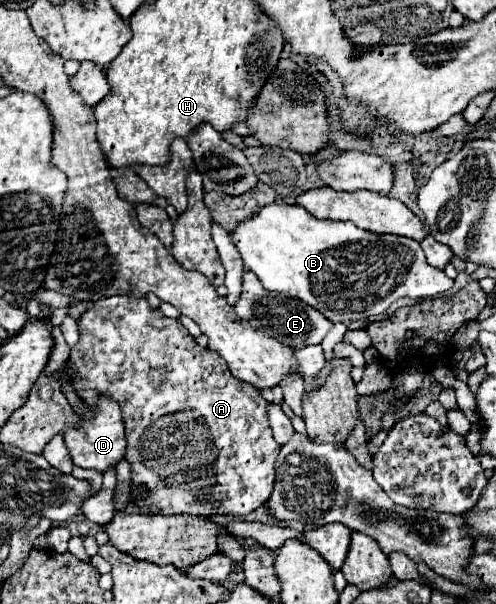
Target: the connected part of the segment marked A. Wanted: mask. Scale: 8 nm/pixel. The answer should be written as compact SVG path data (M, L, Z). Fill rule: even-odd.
M111 296L111 298L103 298L97 300L91 308L87 308L81 318L79 318L79 330L81 330L81 338L79 342L71 348L71 374L73 376L73 386L77 390L77 396L91 408L99 402L101 396L111 396L123 414L123 422L125 422L125 438L127 438L127 462L131 466L131 482L133 488L145 488L145 494L139 498L133 498L135 504L139 506L141 514L191 514L191 516L201 516L201 518L209 518L213 514L229 514L229 516L245 516L249 512L253 512L255 508L263 506L273 490L275 484L275 460L279 456L279 446L275 446L275 438L271 434L271 426L269 426L269 418L267 418L267 408L269 402L261 396L261 392L255 386L247 386L245 382L239 382L231 370L227 368L227 362L223 358L219 358L219 354L215 354L209 348L201 348L197 346L195 338L185 330L185 326L179 320L171 320L167 316L163 316L159 310L153 310L147 300L143 296ZM203 448L231 448L231 462L227 462L229 466L225 466L225 462L219 462L215 466L215 478L207 484L203 484ZM189 468L193 470L191 480L197 480L197 484L193 484L193 492L189 492Z

